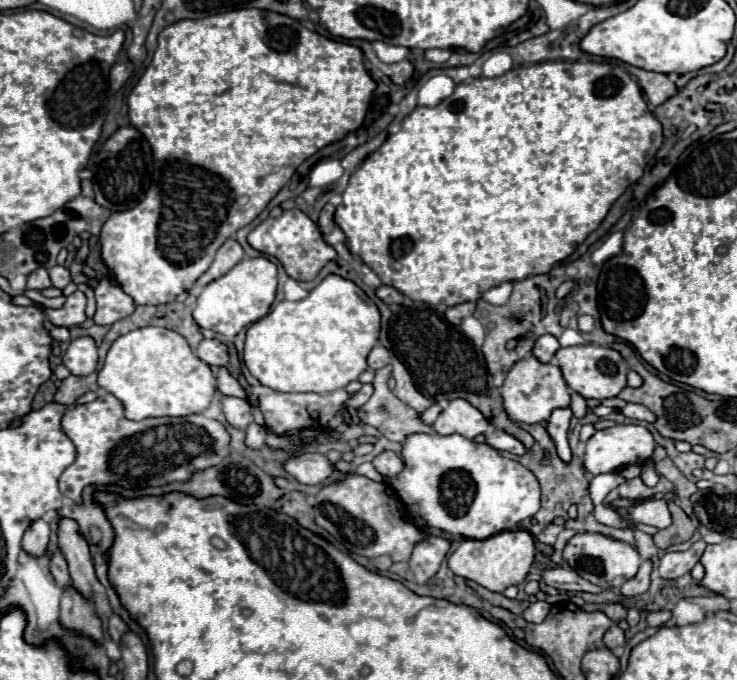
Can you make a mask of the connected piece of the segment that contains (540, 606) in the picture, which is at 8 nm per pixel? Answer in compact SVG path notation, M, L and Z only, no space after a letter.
M535 601L535 603L531 603L531 605L527 607L527 611L523 613L523 617L525 617L525 621L529 621L529 623L541 623L541 621L547 617L549 609L551 609L551 605L549 605L547 601Z

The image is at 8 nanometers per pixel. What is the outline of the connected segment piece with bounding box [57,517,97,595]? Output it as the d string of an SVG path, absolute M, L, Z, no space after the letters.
M61 517L57 537L59 537L59 549L63 551L63 555L69 563L69 575L71 575L73 583L77 583L77 587L81 587L81 591L89 591L89 595L93 595L91 585L97 577L95 577L91 555L89 555L87 539L79 533L77 521L73 521L69 517Z

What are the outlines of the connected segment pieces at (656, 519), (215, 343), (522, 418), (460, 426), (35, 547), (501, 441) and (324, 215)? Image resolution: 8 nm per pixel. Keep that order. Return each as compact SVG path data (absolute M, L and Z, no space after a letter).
M665 499L639 503L631 511L631 519L635 523L649 523L649 525L653 525L657 529L665 529L665 527L671 525L671 513L667 509L667 501Z
M203 339L197 347L197 355L207 365L227 365L227 345L219 339Z
M529 355L517 361L503 383L503 403L507 415L517 423L543 423L549 419L551 411L557 407L569 407L569 387L557 365L541 363L537 357Z
M455 399L455 401L449 401L449 407L439 413L437 421L433 423L433 429L439 435L457 433L467 439L473 439L489 429L489 421L469 401Z
M35 519L25 535L23 535L23 549L33 555L33 557L39 557L47 551L47 543L49 543L49 525L43 521L43 519Z
M495 433L495 435L487 437L487 443L491 447L499 449L499 451L509 451L509 453L515 453L515 455L525 455L527 453L525 445L509 433Z
M327 203L325 207L323 207L323 211L321 211L321 215L319 215L319 227L321 227L321 231L323 231L323 235L329 235L337 225L335 225L335 221L333 221L333 213L335 213L335 207L331 205L331 203Z

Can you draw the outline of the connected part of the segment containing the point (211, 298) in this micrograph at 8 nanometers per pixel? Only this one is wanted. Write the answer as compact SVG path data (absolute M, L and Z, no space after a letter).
M247 257L239 261L233 269L229 269L219 279L211 281L203 287L197 297L193 319L201 329L211 329L225 337L235 337L247 325L265 317L275 301L277 291L277 267L265 257Z

